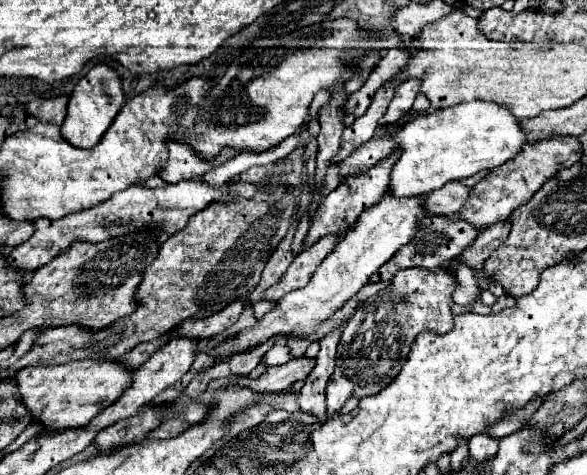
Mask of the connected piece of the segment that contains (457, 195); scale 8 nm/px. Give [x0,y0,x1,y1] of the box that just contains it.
[424,182,470,216]

